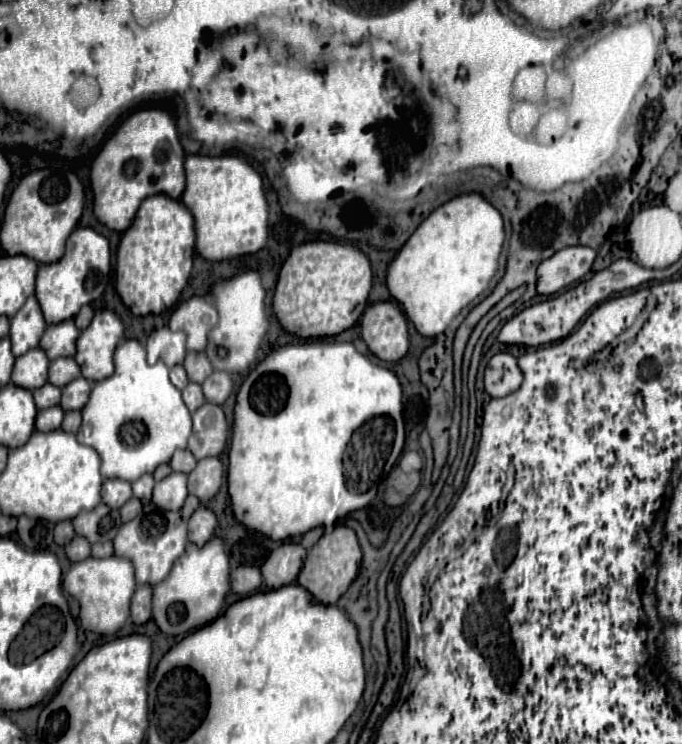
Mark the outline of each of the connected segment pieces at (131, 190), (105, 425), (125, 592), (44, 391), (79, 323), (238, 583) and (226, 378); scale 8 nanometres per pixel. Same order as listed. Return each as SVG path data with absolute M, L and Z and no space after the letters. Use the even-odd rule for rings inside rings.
M146 109L130 115L120 129L106 141L100 155L96 157L96 169L92 169L92 191L94 191L94 215L100 223L114 231L126 231L140 207L140 203L150 197L164 193L172 199L180 199L184 191L184 151L178 141L174 119L160 109Z
M136 339L122 341L118 351L114 351L114 375L94 383L90 399L82 409L82 425L78 431L78 441L90 445L98 451L102 459L102 475L106 479L126 479L134 483L146 473L154 473L154 469L162 463L170 463L174 451L178 447L186 449L186 441L192 431L192 415L182 401L182 393L170 383L168 367L158 361L156 365L146 363L146 349Z
M116 555L108 559L88 557L78 561L66 573L62 587L66 593L78 599L80 603L80 623L84 629L98 635L114 635L130 615L130 597L136 589L134 567L130 559L118 559Z
M52 383L42 385L38 391L34 391L34 401L38 409L48 409L60 403L60 387L54 387Z
M86 305L86 307L82 307L82 311L74 317L74 323L76 323L76 327L82 331L82 329L86 329L88 325L90 325L90 319L94 317L94 311L92 311L92 307L90 305Z
M244 565L230 573L230 587L238 595L248 595L256 591L260 585L262 585L262 575L260 575L260 569L256 567Z
M214 371L204 383L202 383L202 389L204 389L204 397L206 401L210 403L216 403L216 405L222 405L230 391L232 391L232 379L226 371Z

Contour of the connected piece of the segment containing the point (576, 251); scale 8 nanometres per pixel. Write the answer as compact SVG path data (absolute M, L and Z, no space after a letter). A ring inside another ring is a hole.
M566 247L562 251L556 251L538 267L536 293L554 295L574 285L592 269L594 259L596 251L590 247Z

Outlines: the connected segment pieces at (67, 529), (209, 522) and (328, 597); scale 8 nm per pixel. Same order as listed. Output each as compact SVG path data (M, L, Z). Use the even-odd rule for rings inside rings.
M60 521L54 527L54 543L56 545L66 545L66 543L70 543L70 539L74 539L72 521Z
M198 507L188 523L190 543L194 543L196 547L204 547L210 541L210 537L214 535L216 525L218 525L216 515L208 507Z
M338 525L338 527L334 527L332 533L322 535L320 541L308 551L304 567L298 575L298 583L302 587L306 587L306 591L310 591L318 603L334 605L346 593L350 583L358 575L360 559L362 559L362 551L360 551L356 533L350 527Z

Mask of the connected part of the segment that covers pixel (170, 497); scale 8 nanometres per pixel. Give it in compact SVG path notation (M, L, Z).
M172 473L154 487L152 503L166 509L166 511L180 511L188 495L186 487L186 475L184 473Z

